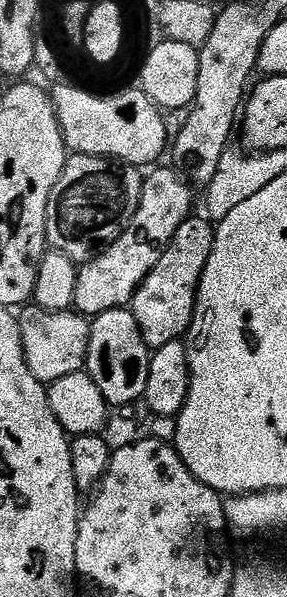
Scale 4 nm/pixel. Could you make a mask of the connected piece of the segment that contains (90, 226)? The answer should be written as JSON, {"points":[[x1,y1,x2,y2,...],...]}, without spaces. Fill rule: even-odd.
{"points":[[69,155,50,194,46,222,49,245,75,260,77,265,88,263,118,242,140,209,142,193,144,176,139,167,121,164,106,156]]}

